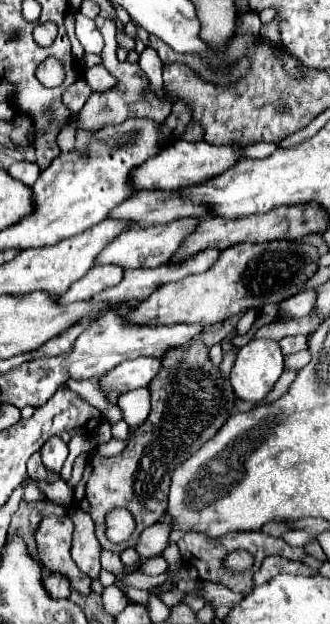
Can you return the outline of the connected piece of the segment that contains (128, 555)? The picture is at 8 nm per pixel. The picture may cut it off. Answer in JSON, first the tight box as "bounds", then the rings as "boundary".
{"bounds":[121,549,143,569],"boundary":[[[125,549],[121,553],[121,561],[127,565],[127,567],[133,567],[133,569],[141,569],[143,567],[143,559],[141,555],[135,551],[135,549]]]}

